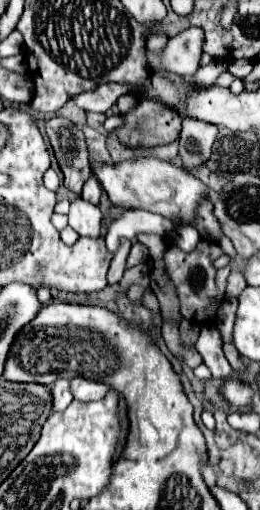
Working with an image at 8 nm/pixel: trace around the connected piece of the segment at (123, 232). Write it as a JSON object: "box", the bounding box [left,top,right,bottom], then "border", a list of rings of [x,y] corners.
{"box":[106,209,174,253],"border":[[[126,209],[122,211],[122,215],[118,215],[118,219],[114,219],[114,223],[110,223],[108,233],[106,233],[106,247],[110,253],[114,253],[118,249],[118,243],[122,237],[126,239],[136,239],[138,233],[170,233],[174,229],[174,225],[164,219],[162,215],[156,213],[148,213],[144,209]]]}

